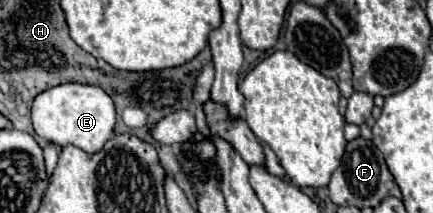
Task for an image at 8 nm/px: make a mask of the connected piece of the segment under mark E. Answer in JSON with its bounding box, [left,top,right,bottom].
[32,84,116,154]

